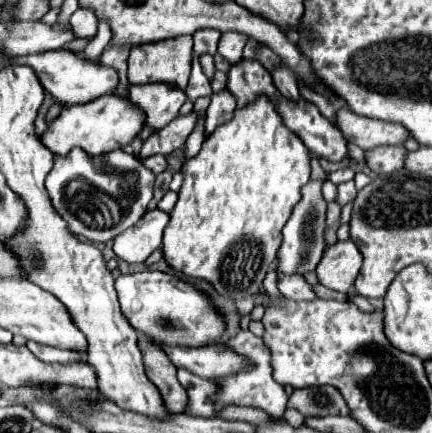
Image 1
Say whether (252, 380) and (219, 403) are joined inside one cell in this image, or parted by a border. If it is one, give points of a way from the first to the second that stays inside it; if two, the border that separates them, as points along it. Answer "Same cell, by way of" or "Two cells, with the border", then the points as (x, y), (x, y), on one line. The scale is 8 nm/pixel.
Same cell, by way of (234, 390)

